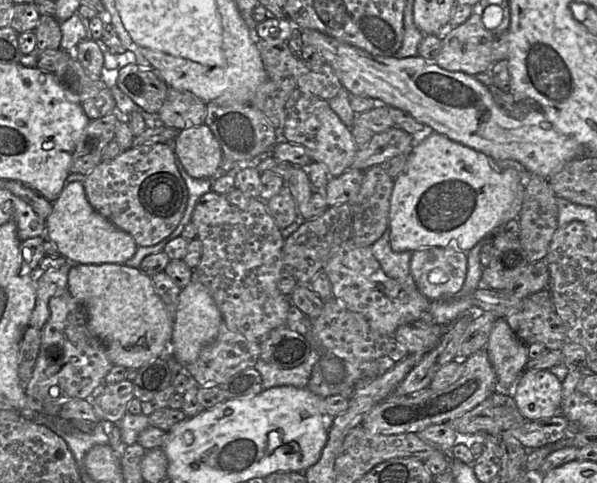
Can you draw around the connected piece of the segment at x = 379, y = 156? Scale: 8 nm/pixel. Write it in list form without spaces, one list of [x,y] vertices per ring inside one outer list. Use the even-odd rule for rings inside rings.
[[[391,127],[373,135],[363,149],[357,150],[350,169],[366,171],[373,166],[381,166],[389,159],[401,154],[409,154],[413,146],[413,136],[399,127]]]

